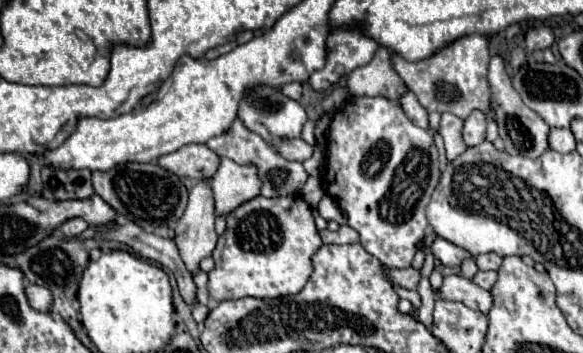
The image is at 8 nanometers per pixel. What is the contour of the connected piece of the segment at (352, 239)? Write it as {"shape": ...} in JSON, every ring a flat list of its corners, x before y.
{"shape":[[341,226,337,232,321,230,319,234,321,234,323,244,355,244,355,242,359,242,359,234,355,230,351,230,349,226]]}

